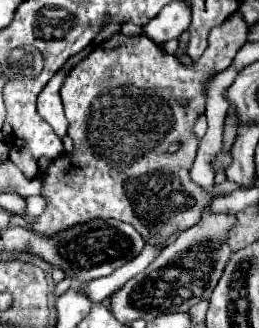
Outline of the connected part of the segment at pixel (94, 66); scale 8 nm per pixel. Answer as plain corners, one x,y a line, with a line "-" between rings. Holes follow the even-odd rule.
228,17
222,25
216,25
210,31
210,45
192,67
182,67
174,55
166,53
160,45
154,45
154,41
146,35
128,37
124,33
116,33
100,43
90,55
86,55
68,73
62,95
68,119
68,137
74,141
74,151
64,153
46,165
40,191
40,195
46,199
46,209
42,215
36,217
32,229
40,233
58,233
62,229
68,229
70,225
90,221
92,217
114,217
134,225
134,229
138,229
138,233
146,237
146,243
162,241
162,237
178,235
184,229
196,225
200,221
202,209
214,195
238,189
238,185
230,185
230,181
226,181
224,185
212,187
210,191
202,191
188,177
196,151
196,137
192,133
194,117
198,117
198,109
204,111
202,81
206,81
210,73
218,73
230,65
234,53
240,49
230,47
232,41
234,35
230,35
-
174,143
178,143
180,149
176,153
170,153
168,147
-
170,173
180,173
180,189
138,189
148,183
166,179

